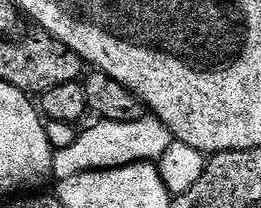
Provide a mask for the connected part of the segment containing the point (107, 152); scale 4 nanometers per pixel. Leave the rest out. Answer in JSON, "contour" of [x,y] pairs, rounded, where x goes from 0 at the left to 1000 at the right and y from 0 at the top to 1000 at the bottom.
{"contour":[[[548,553],[506,591],[444,591],[387,572],[303,635],[284,683],[241,716],[207,721],[199,832],[222,870],[310,832],[364,832],[387,813],[456,813],[529,774],[598,784],[644,726],[659,673],[644,611],[586,553]]]}

